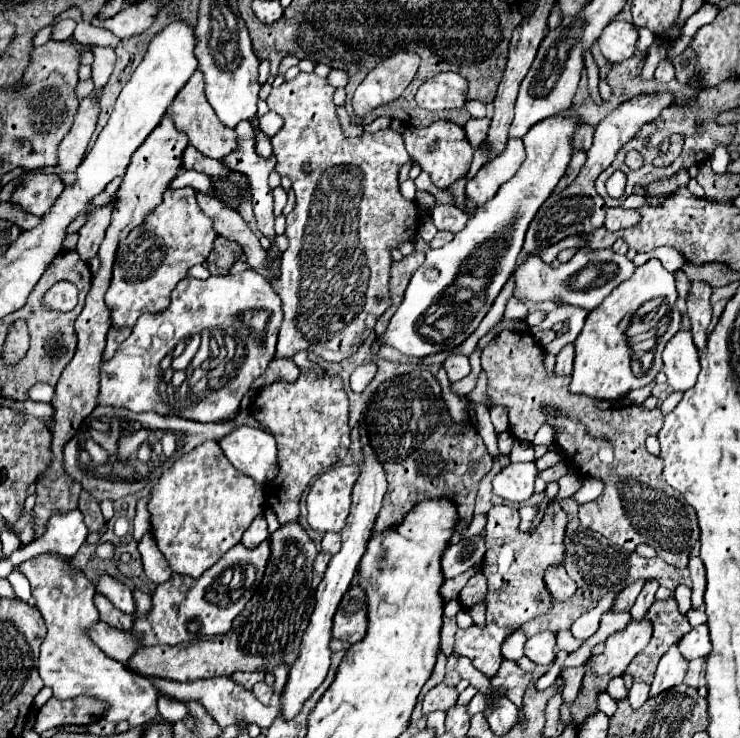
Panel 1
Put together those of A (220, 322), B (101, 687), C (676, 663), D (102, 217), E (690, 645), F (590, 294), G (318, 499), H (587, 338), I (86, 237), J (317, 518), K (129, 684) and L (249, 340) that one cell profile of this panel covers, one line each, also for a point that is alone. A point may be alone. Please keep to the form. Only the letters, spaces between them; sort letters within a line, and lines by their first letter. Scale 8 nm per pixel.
A L
B K
C
D I
E
F
G J
H

